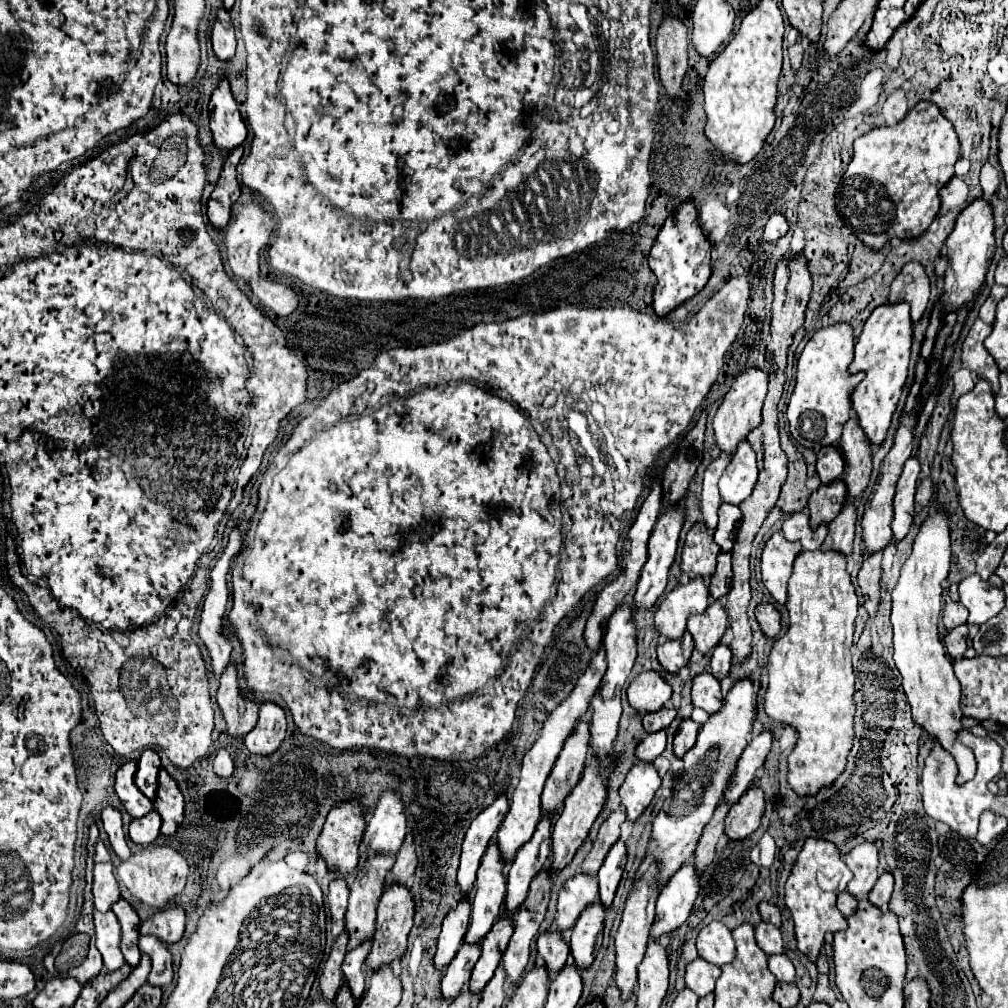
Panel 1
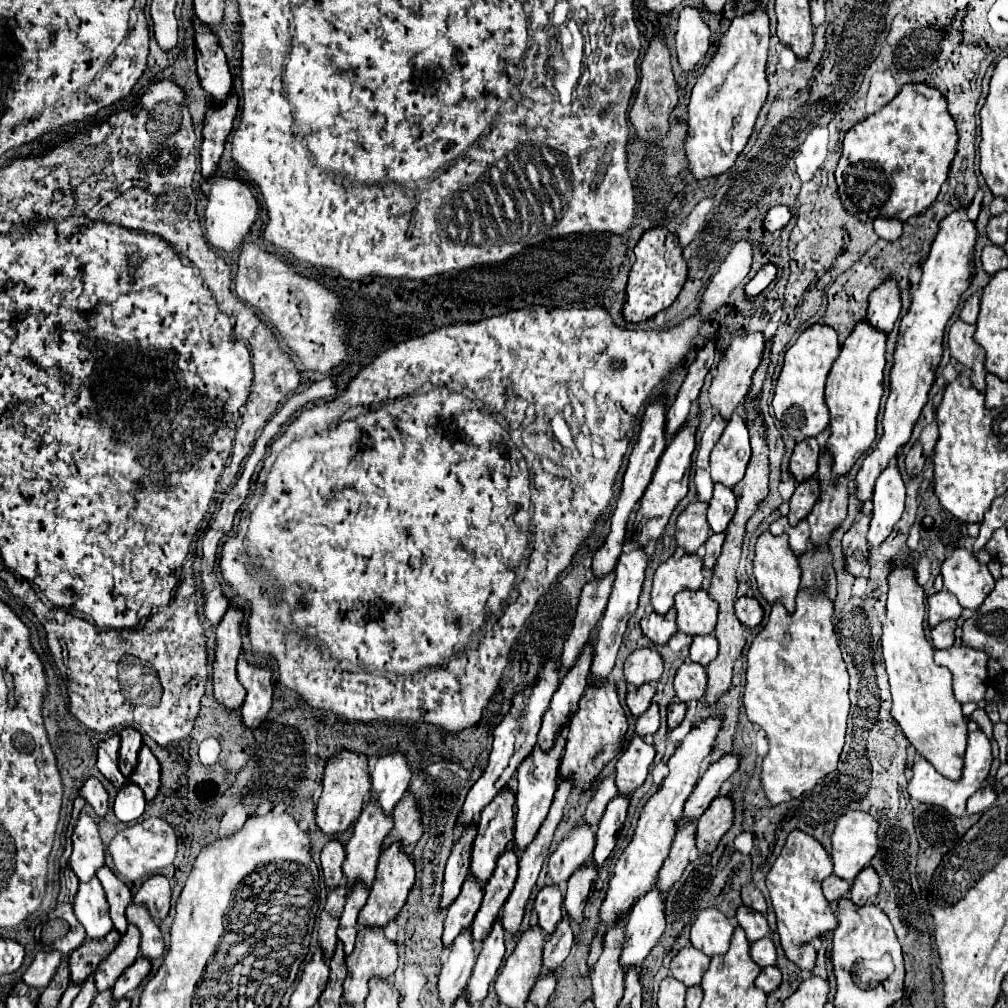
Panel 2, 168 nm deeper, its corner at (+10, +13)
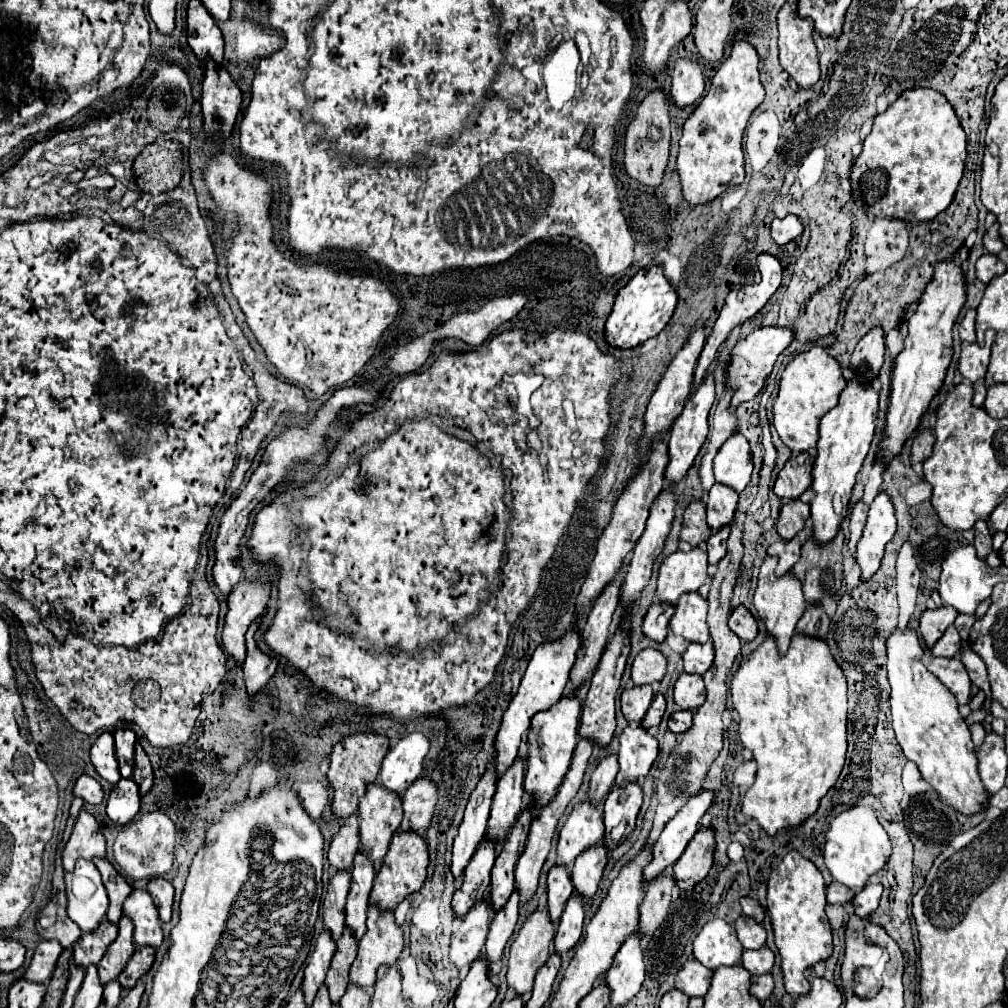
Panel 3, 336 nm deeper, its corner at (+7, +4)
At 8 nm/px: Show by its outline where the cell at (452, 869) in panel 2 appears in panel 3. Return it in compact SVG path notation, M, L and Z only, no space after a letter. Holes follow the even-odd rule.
M490 763L484 777L480 779L478 787L470 795L470 801L464 811L464 819L460 823L458 835L454 839L454 855L452 855L452 875L456 879L462 877L466 865L470 863L474 851L484 839L486 833L486 821L490 817L490 803L496 789L496 773L494 765Z

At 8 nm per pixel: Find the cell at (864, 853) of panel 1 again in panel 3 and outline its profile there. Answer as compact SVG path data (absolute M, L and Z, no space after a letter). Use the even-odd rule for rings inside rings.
M856 805L852 809L842 811L832 823L826 833L826 847L824 847L824 863L836 883L846 885L852 893L858 893L866 883L868 877L880 871L886 859L892 853L890 839L882 825L876 819L874 809L866 805Z

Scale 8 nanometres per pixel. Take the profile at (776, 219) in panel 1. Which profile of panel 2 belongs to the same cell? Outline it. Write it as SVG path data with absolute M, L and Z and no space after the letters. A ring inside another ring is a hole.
M773 206L769 212L767 212L767 216L765 216L765 228L769 230L769 232L777 232L777 230L781 230L781 228L785 228L787 226L787 222L791 220L791 210L787 208L787 206Z

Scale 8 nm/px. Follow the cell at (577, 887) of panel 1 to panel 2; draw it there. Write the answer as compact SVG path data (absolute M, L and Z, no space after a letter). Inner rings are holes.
M587 822L577 824L549 856L549 882L565 886L569 876L587 860L593 858L595 832Z

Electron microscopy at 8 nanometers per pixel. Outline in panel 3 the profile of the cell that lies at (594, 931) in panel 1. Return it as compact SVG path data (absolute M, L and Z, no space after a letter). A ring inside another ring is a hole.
M600 843L594 849L582 853L582 857L578 857L578 861L574 863L572 883L574 883L576 893L582 899L588 899L588 897L592 897L596 893L602 871L604 871L606 861L608 861L606 855L608 855L608 849Z

